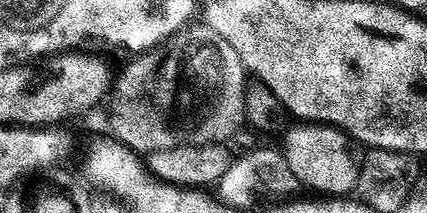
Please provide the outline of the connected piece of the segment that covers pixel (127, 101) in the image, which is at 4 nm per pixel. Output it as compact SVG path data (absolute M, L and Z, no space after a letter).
M207 26L192 27L185 27L167 42L132 58L111 85L112 117L108 120L111 135L135 152L147 154L174 146L197 148L203 144L224 144L240 127L245 127L246 69L242 58L238 58L234 46L222 34Z

